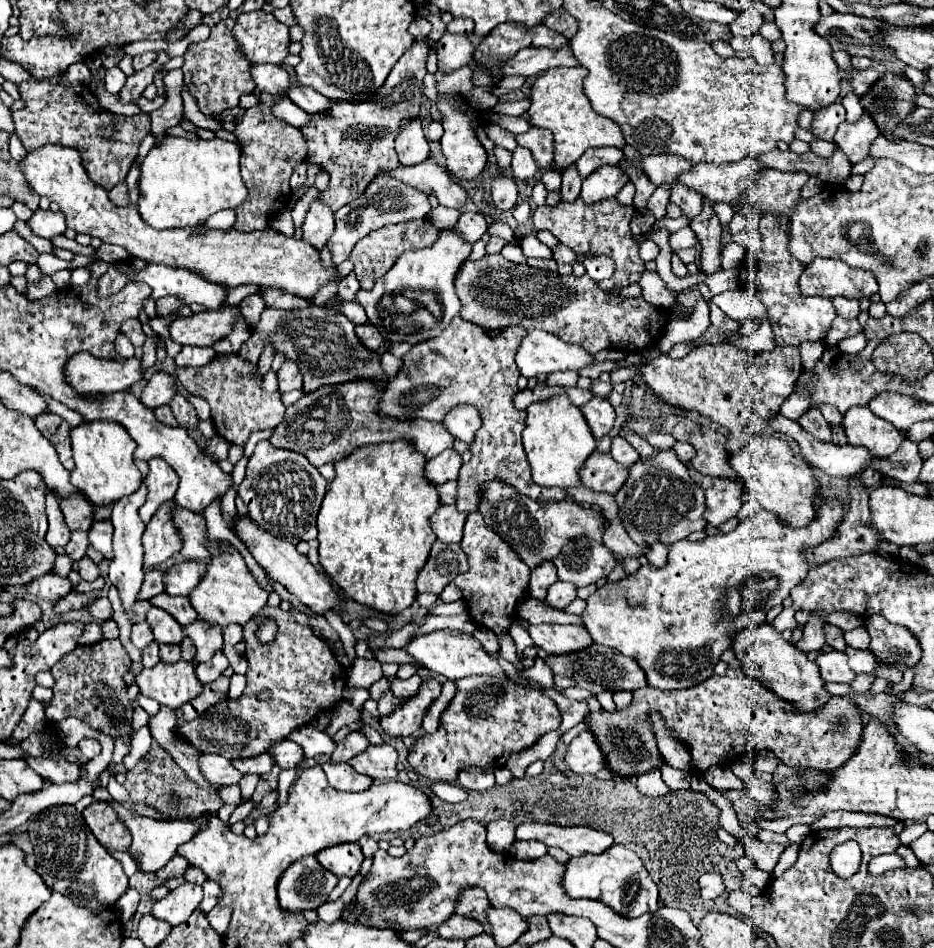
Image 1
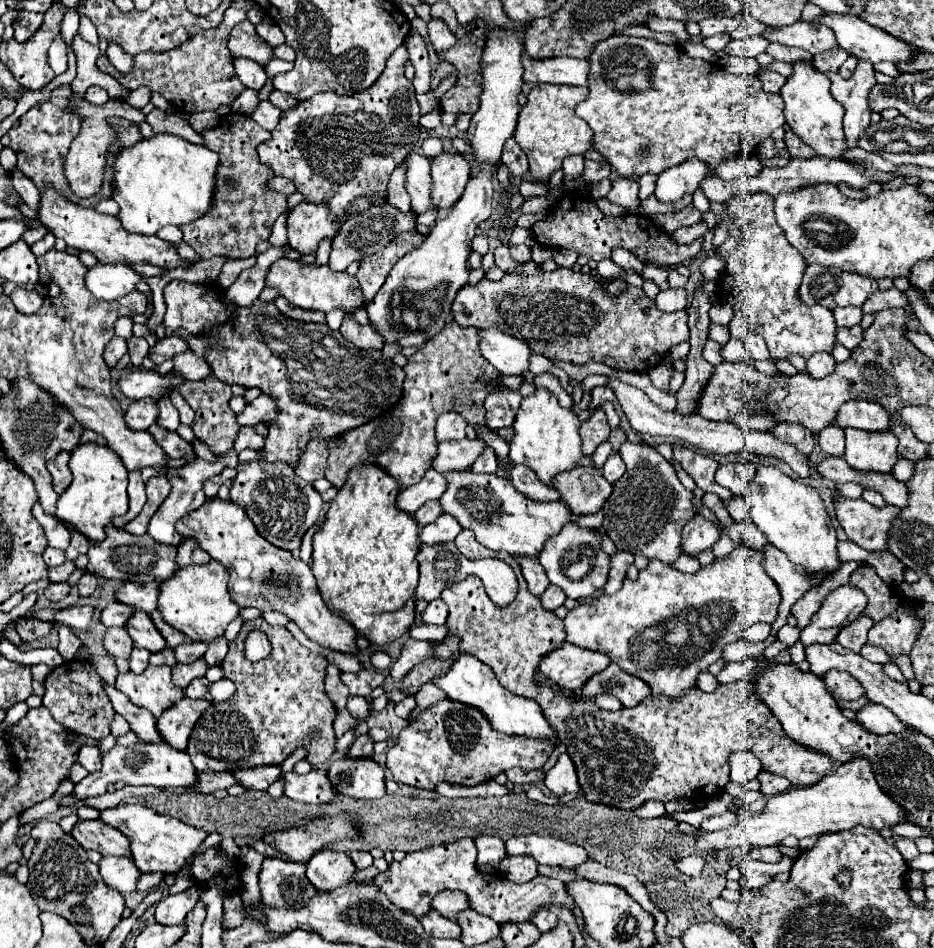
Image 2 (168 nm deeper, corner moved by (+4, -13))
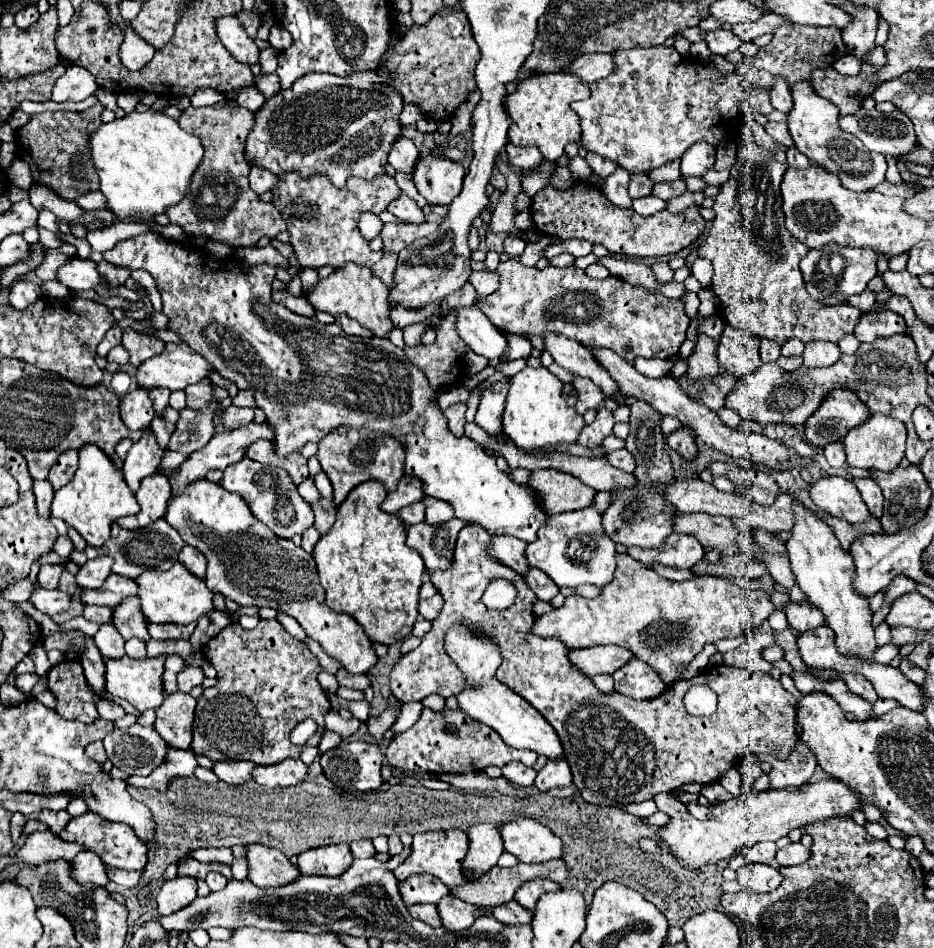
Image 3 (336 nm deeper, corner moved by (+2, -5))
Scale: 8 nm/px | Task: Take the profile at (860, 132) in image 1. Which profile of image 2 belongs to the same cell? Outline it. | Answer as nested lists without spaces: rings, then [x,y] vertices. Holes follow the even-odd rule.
[[[858,60],[854,74],[844,80],[840,74],[826,74],[832,80],[832,96],[844,106],[844,140],[848,148],[858,146],[858,136],[870,126],[868,92],[876,84],[874,68],[870,62]]]

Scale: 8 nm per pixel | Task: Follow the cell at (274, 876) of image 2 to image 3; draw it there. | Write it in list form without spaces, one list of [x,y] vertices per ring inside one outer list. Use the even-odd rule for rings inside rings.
[[[264,844],[246,846],[246,860],[248,878],[260,888],[284,886],[300,876],[298,866],[292,866],[290,860],[280,850],[268,848]]]

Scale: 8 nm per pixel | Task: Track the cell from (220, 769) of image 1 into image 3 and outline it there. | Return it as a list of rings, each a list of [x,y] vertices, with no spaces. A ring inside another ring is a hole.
[[[134,724],[130,728],[116,728],[114,732],[110,732],[104,738],[104,748],[108,754],[108,760],[124,770],[128,776],[148,776],[156,766],[160,766],[164,762],[168,744],[160,738],[160,734],[154,730],[154,726],[140,726]]]

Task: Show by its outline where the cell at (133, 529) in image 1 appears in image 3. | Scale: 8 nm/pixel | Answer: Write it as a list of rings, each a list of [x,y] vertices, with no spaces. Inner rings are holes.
[[[144,434],[138,442],[134,442],[134,446],[128,450],[128,456],[122,468],[126,484],[130,486],[132,492],[140,488],[140,480],[144,476],[150,476],[156,472],[162,456],[164,452],[160,450],[154,434]]]

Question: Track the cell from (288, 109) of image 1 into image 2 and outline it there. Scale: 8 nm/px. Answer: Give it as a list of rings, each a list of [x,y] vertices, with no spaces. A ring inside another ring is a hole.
[[[262,100],[258,104],[258,108],[256,108],[256,112],[250,118],[256,120],[262,128],[266,128],[266,130],[272,132],[278,126],[280,116],[282,116],[282,110],[280,108],[274,108],[274,104],[270,104],[268,100]]]

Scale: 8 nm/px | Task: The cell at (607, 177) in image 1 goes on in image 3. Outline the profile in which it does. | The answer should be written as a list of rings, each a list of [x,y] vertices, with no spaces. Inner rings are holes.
[[[634,174],[632,180],[630,180],[630,186],[628,186],[628,192],[630,192],[630,198],[640,198],[640,196],[648,196],[652,192],[652,186],[654,182],[644,174]]]

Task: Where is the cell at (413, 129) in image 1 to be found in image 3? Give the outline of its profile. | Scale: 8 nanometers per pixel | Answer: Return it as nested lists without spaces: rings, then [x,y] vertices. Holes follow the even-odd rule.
[[[400,194],[398,200],[394,200],[390,206],[388,206],[388,212],[394,214],[400,222],[408,222],[408,224],[420,224],[424,222],[424,214],[422,210],[416,206],[416,202],[412,198],[408,198],[406,194]]]

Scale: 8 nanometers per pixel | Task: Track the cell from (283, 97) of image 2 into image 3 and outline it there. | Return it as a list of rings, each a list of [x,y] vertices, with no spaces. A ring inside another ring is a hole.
[[[276,72],[274,74],[262,74],[258,80],[256,80],[256,88],[266,96],[274,96],[278,90],[280,90],[280,82],[278,82],[278,76]]]

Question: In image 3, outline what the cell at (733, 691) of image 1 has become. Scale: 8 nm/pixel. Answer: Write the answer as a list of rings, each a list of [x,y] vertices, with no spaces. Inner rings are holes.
[[[466,524],[456,540],[452,566],[448,570],[440,572],[428,572],[430,582],[436,586],[436,590],[444,598],[444,608],[438,614],[438,618],[432,622],[432,630],[422,638],[422,644],[404,654],[394,670],[390,672],[390,690],[400,702],[420,702],[422,698],[430,694],[440,694],[442,698],[458,696],[462,688],[466,686],[464,674],[458,670],[454,662],[446,662],[444,652],[444,634],[454,622],[466,622],[470,626],[480,626],[486,632],[492,632],[494,638],[500,642],[502,648],[502,664],[496,670],[496,678],[506,684],[510,690],[514,690],[518,696],[522,696],[526,702],[530,702],[556,730],[562,746],[566,762],[572,768],[574,774],[574,786],[578,788],[580,796],[596,806],[622,806],[632,802],[644,802],[654,798],[658,792],[672,792],[674,788],[696,782],[696,784],[712,784],[718,782],[720,776],[730,770],[732,766],[738,766],[744,756],[748,754],[774,754],[780,760],[786,760],[794,744],[798,742],[796,736],[796,698],[788,694],[780,680],[774,680],[770,674],[764,672],[752,672],[748,668],[732,668],[726,664],[712,666],[702,670],[692,680],[678,680],[676,684],[670,684],[658,698],[654,700],[642,700],[636,702],[634,698],[622,696],[618,692],[604,694],[600,692],[594,682],[584,676],[578,668],[572,666],[568,658],[568,648],[558,638],[538,638],[530,632],[534,614],[532,604],[536,602],[536,596],[532,590],[524,584],[522,576],[514,570],[506,568],[500,562],[494,562],[486,554],[486,544],[490,542],[490,534],[484,532],[478,524]],[[504,578],[514,584],[516,588],[516,600],[506,610],[488,610],[482,604],[482,594],[486,586],[496,580]],[[694,684],[706,684],[718,694],[718,710],[708,718],[696,718],[684,712],[682,708],[682,696],[688,692]]]

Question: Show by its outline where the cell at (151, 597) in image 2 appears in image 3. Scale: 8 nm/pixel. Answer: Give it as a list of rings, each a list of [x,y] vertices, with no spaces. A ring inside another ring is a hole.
[[[110,574],[98,590],[82,590],[80,600],[82,604],[98,604],[98,606],[116,608],[116,604],[120,604],[126,596],[136,596],[136,590],[138,586],[132,578]]]

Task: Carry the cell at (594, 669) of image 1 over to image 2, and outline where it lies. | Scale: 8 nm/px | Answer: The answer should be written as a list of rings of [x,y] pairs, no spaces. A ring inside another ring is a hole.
[[[608,664],[608,668],[594,674],[580,692],[582,696],[590,698],[596,698],[602,692],[610,692],[622,702],[622,706],[634,708],[650,694],[650,688],[640,678],[626,674],[622,668],[618,668],[618,664]]]

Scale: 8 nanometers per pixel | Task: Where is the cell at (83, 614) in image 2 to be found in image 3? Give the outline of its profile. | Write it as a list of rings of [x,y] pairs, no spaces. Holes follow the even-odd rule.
[[[34,588],[30,594],[30,602],[36,610],[40,610],[42,614],[60,614],[70,606],[70,598],[60,592],[60,590],[42,590],[42,588]]]

